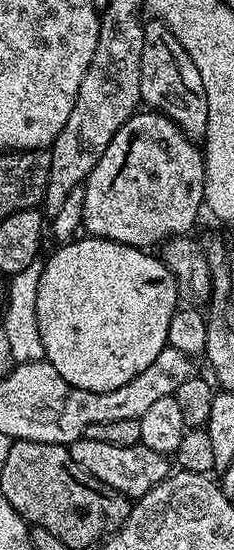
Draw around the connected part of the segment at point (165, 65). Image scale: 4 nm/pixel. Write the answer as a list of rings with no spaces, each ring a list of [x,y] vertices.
[[[148,20],[144,23],[144,47],[140,65],[140,100],[145,107],[157,114],[165,114],[187,138],[203,139],[208,128],[208,101],[206,88],[202,88],[202,76],[190,60],[186,48],[170,32],[165,22]]]

